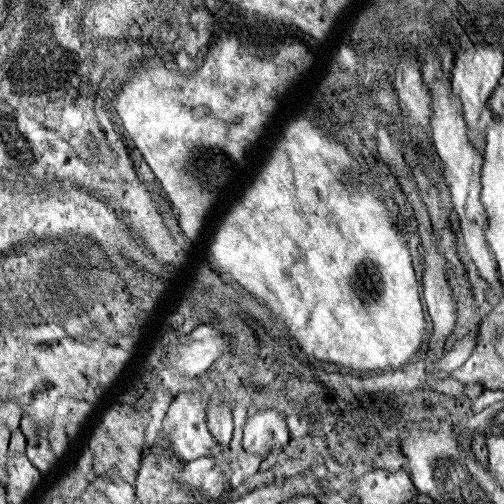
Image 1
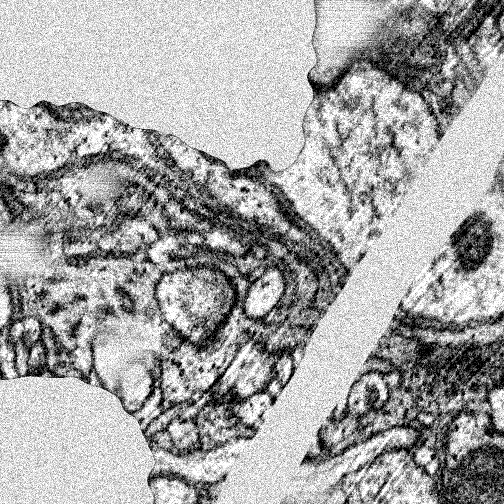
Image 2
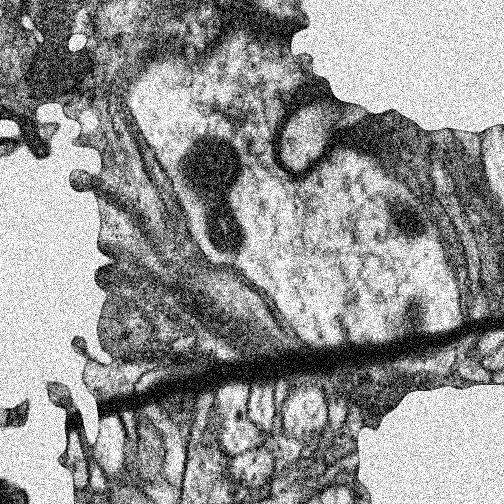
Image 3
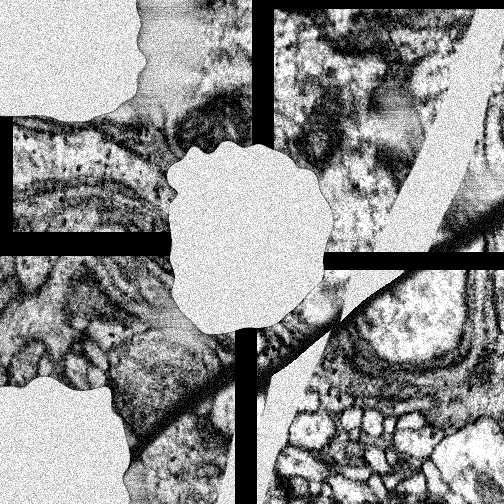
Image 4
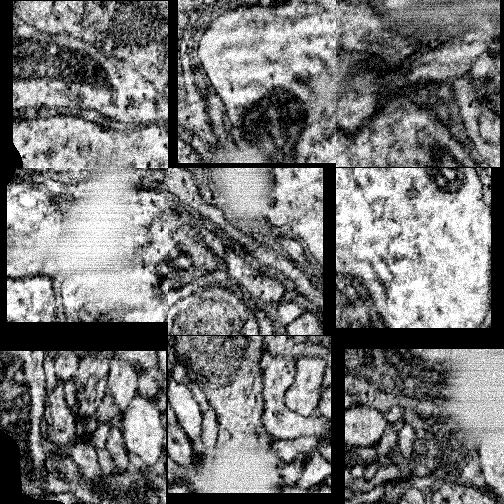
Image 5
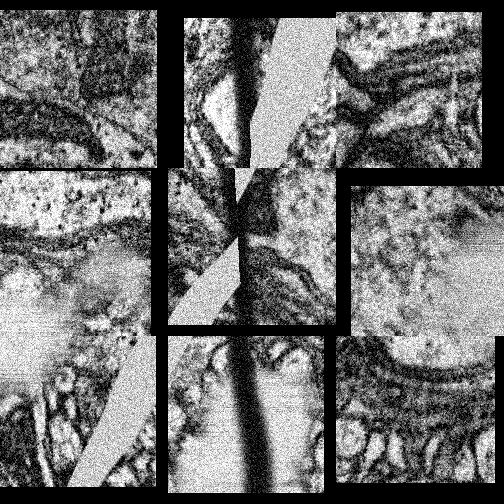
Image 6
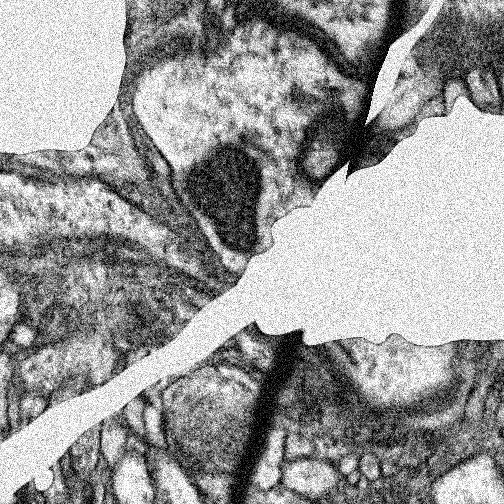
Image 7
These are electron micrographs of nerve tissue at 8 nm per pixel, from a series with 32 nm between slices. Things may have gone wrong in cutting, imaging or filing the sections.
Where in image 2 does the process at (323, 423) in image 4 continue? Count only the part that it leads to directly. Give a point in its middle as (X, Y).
(367, 393)

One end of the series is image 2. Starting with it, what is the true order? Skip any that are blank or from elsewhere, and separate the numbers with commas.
2, 1, 3, 6, 5, 7, 4

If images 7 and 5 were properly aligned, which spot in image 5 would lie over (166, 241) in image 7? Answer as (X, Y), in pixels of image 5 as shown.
(190, 181)

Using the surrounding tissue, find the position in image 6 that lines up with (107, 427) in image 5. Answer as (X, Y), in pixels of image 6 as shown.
(149, 449)

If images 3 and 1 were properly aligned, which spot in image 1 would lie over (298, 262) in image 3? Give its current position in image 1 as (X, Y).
(237, 218)

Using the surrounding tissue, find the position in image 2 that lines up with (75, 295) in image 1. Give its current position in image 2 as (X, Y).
(108, 210)

